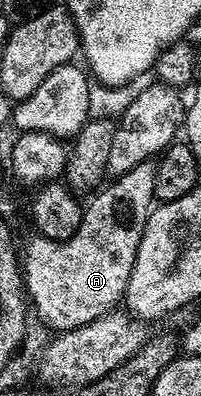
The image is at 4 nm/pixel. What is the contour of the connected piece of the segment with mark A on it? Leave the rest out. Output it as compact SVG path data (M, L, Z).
M149 162L134 166L134 170L115 177L111 181L113 184L105 183L91 197L93 198L92 205L89 203L85 207L82 226L78 226L75 236L68 240L51 240L36 234L29 242L28 249L26 247L23 249L22 267L24 283L28 289L28 299L35 315L39 316L49 329L56 332L69 332L78 326L86 326L94 322L94 318L113 311L123 301L124 291L130 282L130 274L134 270L140 239L156 200L155 174L155 163Z

